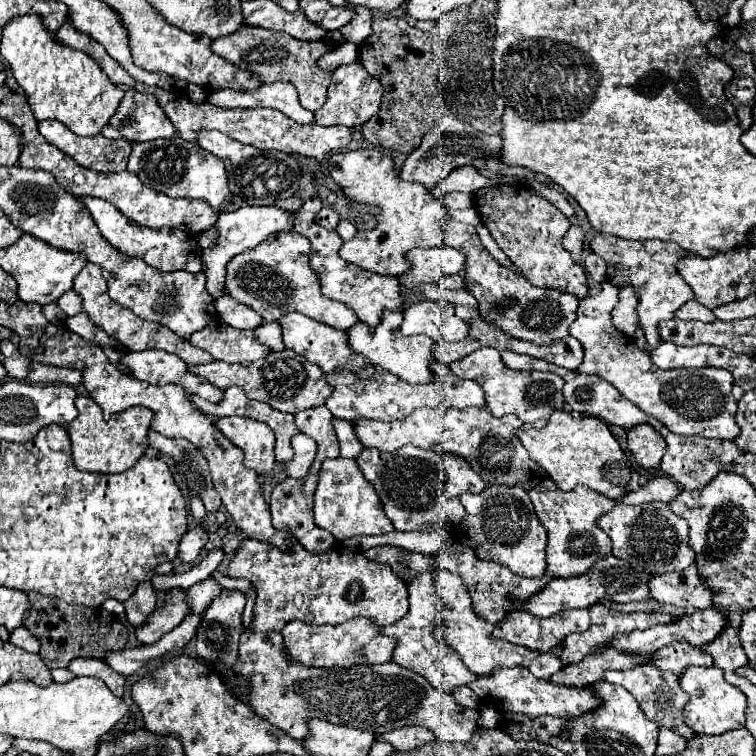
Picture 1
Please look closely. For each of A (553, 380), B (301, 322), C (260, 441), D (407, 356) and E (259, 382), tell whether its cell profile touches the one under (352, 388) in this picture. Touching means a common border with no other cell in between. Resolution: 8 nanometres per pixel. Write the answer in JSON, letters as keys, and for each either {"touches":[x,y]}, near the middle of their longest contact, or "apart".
{"A":{"touches":[470,380]},"B":{"touches":[354,372]},"C":"apart","D":{"touches":[406,380]},"E":{"touches":[330,387]}}

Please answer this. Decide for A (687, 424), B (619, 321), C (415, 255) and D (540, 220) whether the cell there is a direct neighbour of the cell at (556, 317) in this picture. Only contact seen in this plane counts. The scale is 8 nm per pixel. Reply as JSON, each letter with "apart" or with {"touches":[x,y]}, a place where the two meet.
{"A":{"touches":[575,318]},"B":"apart","C":{"touches":[459,251]},"D":{"touches":[545,287]}}

